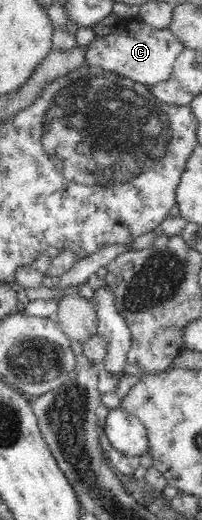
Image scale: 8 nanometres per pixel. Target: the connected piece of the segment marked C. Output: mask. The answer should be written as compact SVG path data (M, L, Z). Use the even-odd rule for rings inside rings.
M124 18L112 35L94 39L86 49L85 65L116 73L149 88L173 77L174 63L185 46L169 28L153 29L139 18Z

